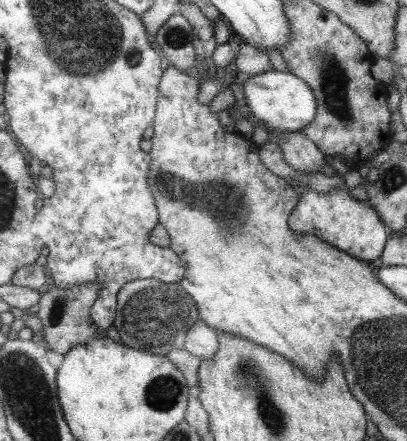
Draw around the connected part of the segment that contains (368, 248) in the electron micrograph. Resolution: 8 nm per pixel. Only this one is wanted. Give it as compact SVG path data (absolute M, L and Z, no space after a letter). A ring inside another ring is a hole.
M331 189L325 194L306 191L301 193L299 204L291 212L287 223L296 233L319 237L331 246L336 246L344 253L369 263L380 257L384 244L390 239L387 226L366 202L356 200L349 195L348 189Z

